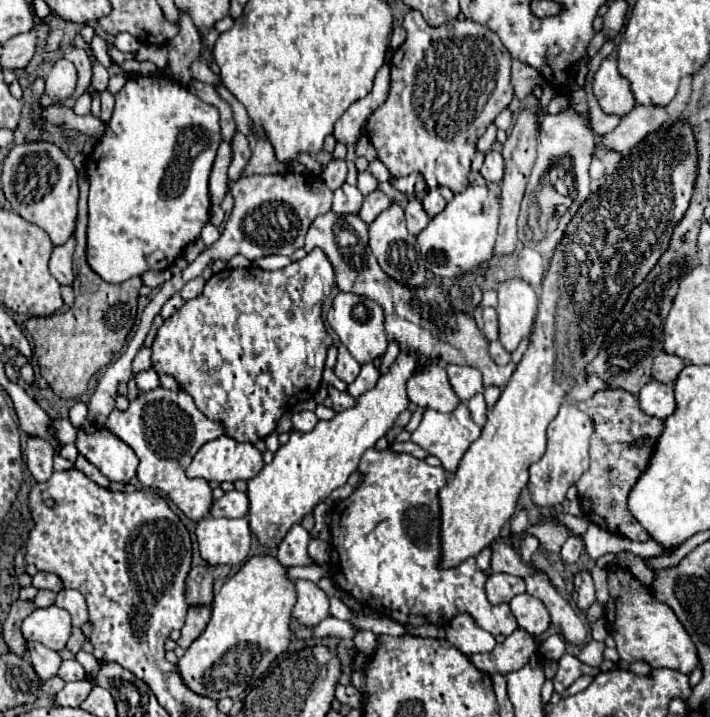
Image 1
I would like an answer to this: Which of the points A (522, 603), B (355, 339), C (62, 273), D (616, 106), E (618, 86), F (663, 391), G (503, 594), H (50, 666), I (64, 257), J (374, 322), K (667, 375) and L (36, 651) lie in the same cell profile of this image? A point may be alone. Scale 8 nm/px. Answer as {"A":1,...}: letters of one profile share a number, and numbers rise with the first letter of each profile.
{"A":1,"B":2,"C":3,"D":4,"E":4,"F":5,"G":6,"H":7,"I":3,"J":2,"K":8,"L":7}

